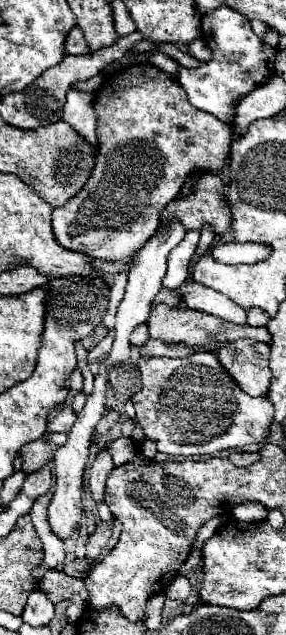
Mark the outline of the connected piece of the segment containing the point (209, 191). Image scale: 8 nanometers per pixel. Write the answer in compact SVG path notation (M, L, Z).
M205 173L197 179L197 183L193 183L193 189L189 191L189 195L177 197L173 199L161 213L161 225L165 227L167 223L171 223L171 219L177 219L185 231L201 231L205 225L209 225L213 229L215 235L225 235L231 231L231 209L225 201L225 183L219 175L215 173Z

